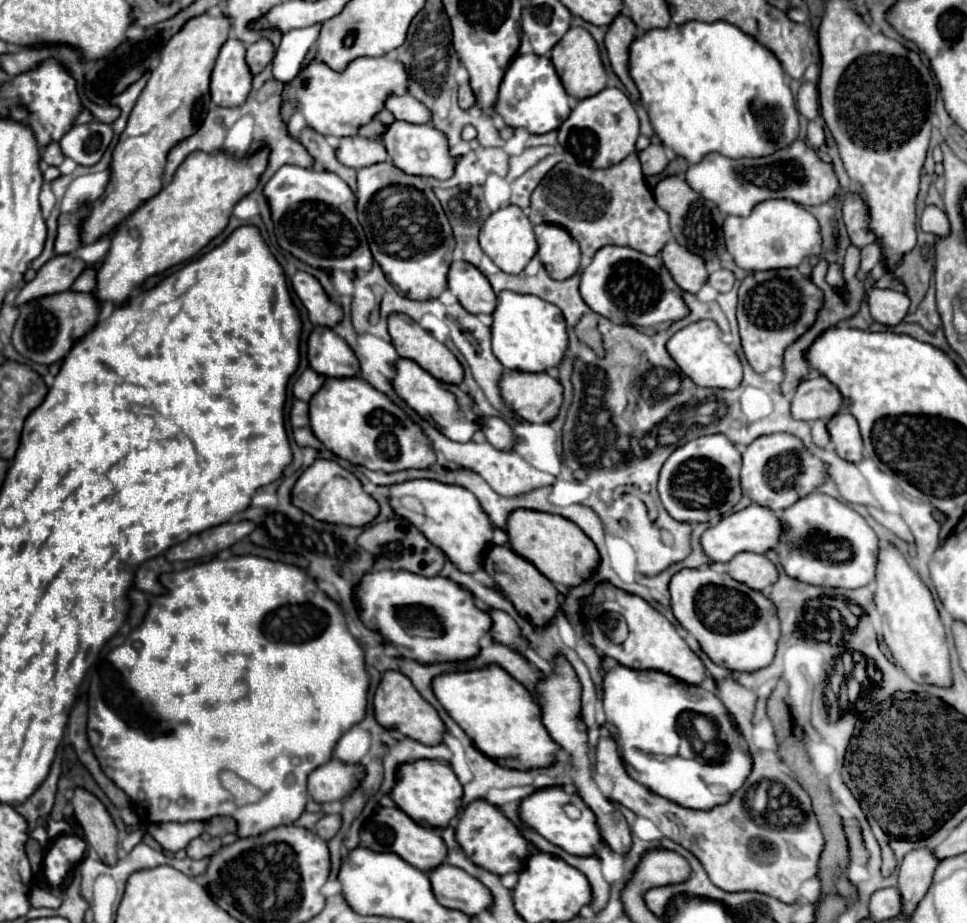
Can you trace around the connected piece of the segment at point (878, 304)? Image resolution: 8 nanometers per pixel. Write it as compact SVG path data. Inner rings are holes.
M873 275L865 279L865 289L867 289L867 303L871 309L871 317L877 319L879 323L895 327L907 315L909 297L905 293L875 287Z

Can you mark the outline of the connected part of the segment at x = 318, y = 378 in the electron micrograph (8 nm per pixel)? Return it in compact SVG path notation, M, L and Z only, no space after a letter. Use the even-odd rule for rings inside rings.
M305 369L303 375L301 375L301 377L295 381L295 385L293 385L293 395L295 395L297 399L301 399L301 401L309 401L309 399L321 389L323 381L325 381L323 375L315 373L313 369Z

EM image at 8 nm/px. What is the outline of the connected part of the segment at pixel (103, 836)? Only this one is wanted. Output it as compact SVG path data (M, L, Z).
M75 789L73 793L75 819L81 825L87 843L97 851L105 865L115 865L117 861L117 827L107 813L105 805L89 791Z

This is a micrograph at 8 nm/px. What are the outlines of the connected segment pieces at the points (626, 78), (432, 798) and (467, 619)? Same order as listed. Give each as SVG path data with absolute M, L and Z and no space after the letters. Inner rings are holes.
M619 15L613 21L613 25L607 29L605 47L609 51L613 71L619 75L619 79L623 81L623 85L627 87L631 97L635 101L639 101L637 85L635 85L635 81L631 81L631 75L629 75L629 47L631 47L631 41L635 41L635 37L639 37L635 23L627 15Z
M421 759L415 763L401 765L397 773L397 785L391 791L391 797L399 805L399 809L405 811L415 823L431 829L445 829L457 815L457 801L463 799L463 785L459 783L451 765Z
M371 571L363 577L361 585L355 589L357 601L361 605L361 619L369 629L375 629L389 641L401 657L415 659L419 663L453 663L467 661L479 655L479 639L491 631L491 615L475 605L473 593L447 577L423 577L411 571ZM399 605L425 605L437 617L443 619L443 635L423 639L407 635L397 623L395 609Z

